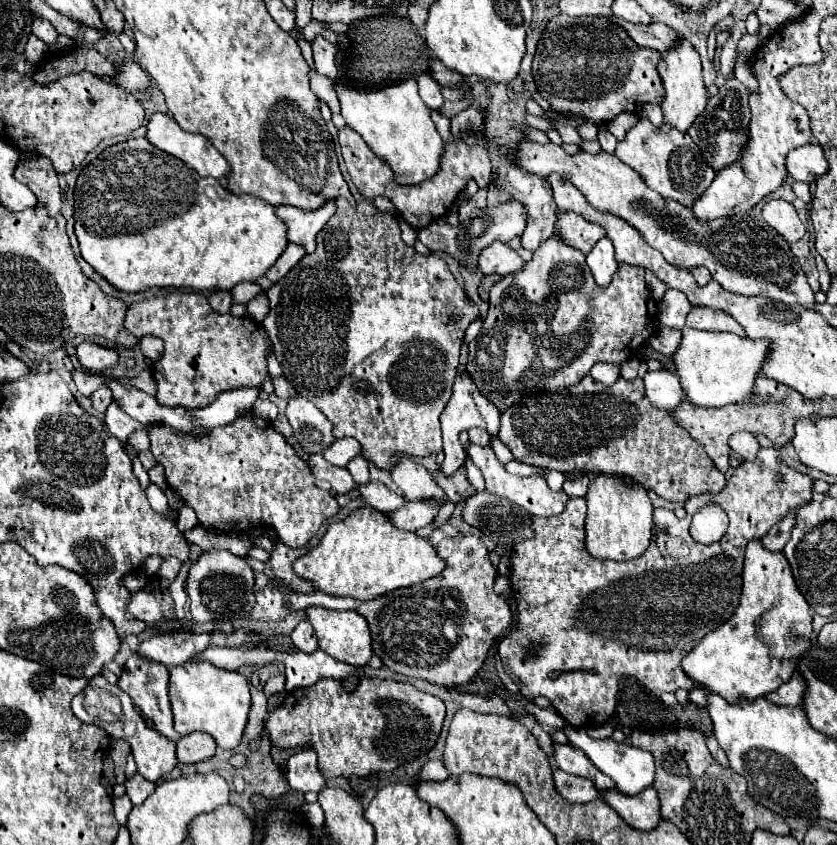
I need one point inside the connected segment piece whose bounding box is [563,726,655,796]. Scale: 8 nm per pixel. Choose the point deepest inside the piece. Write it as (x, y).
(631, 769)

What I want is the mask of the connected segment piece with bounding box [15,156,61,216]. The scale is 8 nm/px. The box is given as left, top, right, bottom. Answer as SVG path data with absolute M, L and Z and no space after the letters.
M35 158L35 160L21 160L15 170L15 178L23 184L27 184L39 202L43 202L49 208L49 214L59 214L61 210L61 190L59 190L59 178L57 172L51 166L49 158Z

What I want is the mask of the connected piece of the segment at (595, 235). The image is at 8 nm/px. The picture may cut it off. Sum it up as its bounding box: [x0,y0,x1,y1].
[557,214,605,254]

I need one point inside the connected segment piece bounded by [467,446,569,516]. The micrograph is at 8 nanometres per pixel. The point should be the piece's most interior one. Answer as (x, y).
(533, 494)

